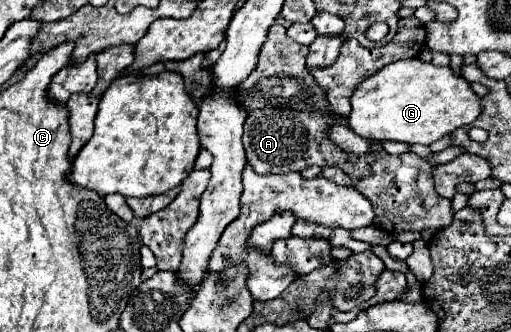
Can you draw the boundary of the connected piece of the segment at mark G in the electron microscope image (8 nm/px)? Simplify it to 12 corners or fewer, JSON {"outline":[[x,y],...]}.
{"outline":[[411,58],[359,82],[357,136],[431,146],[471,124],[479,96]]}

